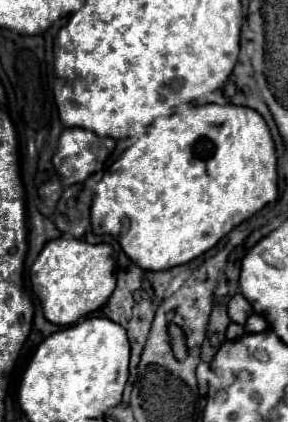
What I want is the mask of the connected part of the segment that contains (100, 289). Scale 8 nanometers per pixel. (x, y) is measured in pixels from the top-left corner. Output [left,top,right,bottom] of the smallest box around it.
[29,238,116,326]

